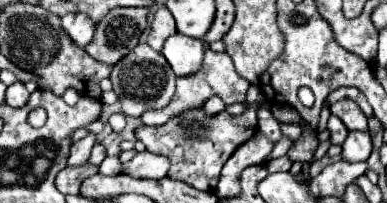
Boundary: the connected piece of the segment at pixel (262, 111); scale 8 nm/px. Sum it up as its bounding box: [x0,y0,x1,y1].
[258,107,282,143]

